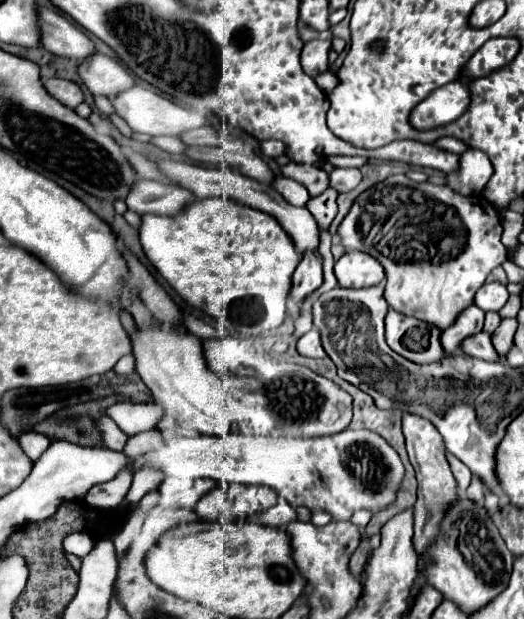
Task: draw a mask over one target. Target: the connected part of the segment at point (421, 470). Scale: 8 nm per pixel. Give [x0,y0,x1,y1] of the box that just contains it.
[403,413,457,569]

